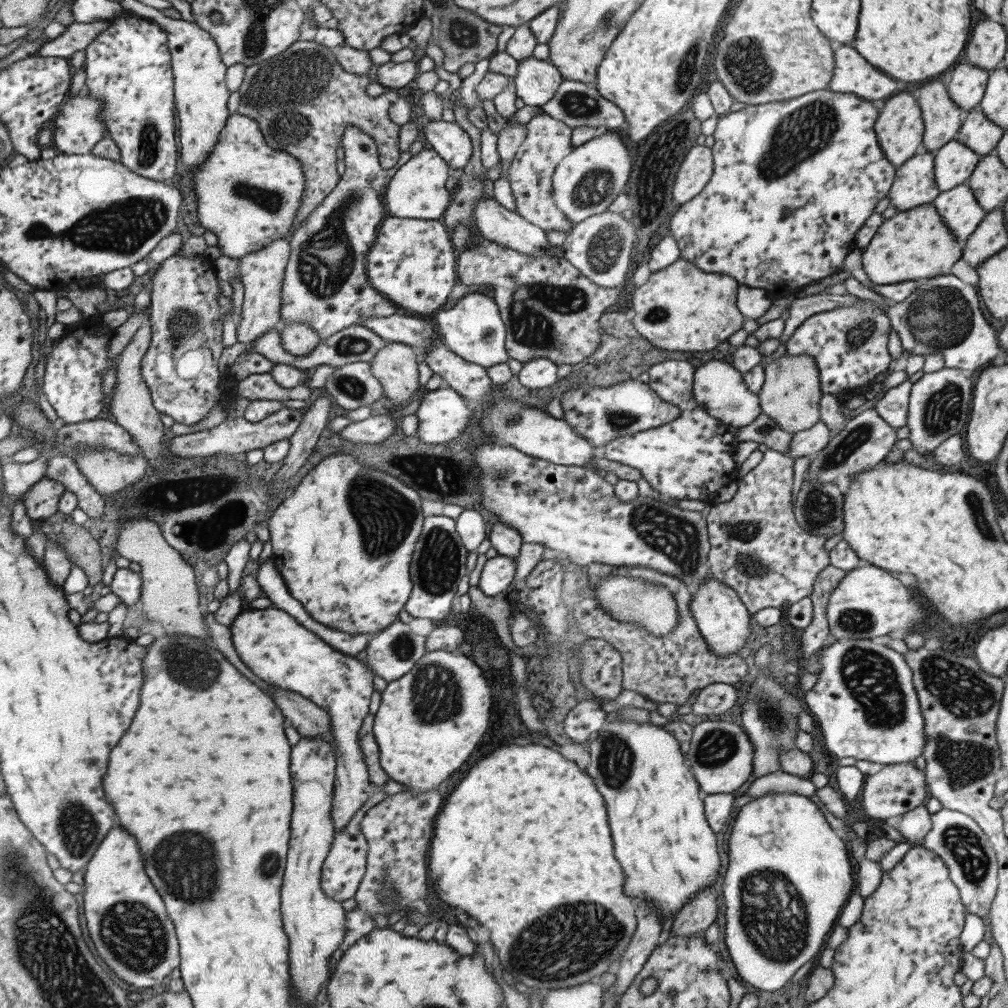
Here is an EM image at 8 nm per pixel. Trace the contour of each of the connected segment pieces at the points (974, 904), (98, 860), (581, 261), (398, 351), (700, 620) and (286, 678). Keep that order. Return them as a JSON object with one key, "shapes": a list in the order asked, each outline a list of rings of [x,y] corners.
{"shapes":[[[[942,808],[930,816],[930,829],[921,845],[946,864],[949,878],[957,887],[964,910],[979,918],[987,917],[998,883],[998,864],[987,836],[975,821],[961,812]]],[[[111,828],[84,868],[83,918],[97,954],[117,974],[117,978],[135,988],[149,988],[160,984],[165,976],[170,976],[170,972],[178,968],[178,944],[173,923],[167,916],[161,897],[144,873],[135,840],[121,828]]],[[[603,211],[585,220],[574,224],[559,247],[562,255],[583,276],[590,278],[596,285],[605,288],[619,288],[625,280],[629,270],[629,254],[633,244],[637,244],[637,237],[629,219],[622,217],[621,213]]],[[[387,343],[367,363],[371,375],[381,383],[384,402],[392,411],[419,388],[417,358],[417,352],[406,344]]],[[[710,574],[692,594],[688,609],[707,648],[720,657],[736,653],[745,644],[745,639],[749,637],[751,613],[747,612],[733,588],[715,580]]],[[[273,606],[241,610],[228,627],[232,647],[250,674],[276,688],[296,692],[328,714],[336,758],[330,818],[334,828],[343,832],[342,828],[376,790],[369,782],[358,743],[358,730],[368,713],[369,696],[373,691],[371,671],[355,656],[331,648],[284,610]]]]}

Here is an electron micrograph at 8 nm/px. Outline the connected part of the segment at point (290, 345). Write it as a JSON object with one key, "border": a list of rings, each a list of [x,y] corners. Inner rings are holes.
{"border":[[[303,323],[279,324],[279,342],[288,354],[306,358],[318,345],[319,337]]]}

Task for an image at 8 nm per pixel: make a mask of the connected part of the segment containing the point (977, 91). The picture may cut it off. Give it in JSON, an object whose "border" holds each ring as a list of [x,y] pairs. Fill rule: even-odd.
{"border":[[[958,64],[950,72],[945,86],[947,95],[963,112],[970,111],[981,101],[988,71],[974,65]]]}

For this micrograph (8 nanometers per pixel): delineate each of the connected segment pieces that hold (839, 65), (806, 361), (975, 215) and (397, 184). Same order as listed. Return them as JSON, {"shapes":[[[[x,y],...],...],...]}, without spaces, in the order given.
{"shapes":[[[[841,44],[835,50],[835,70],[829,81],[829,90],[850,92],[865,101],[885,100],[897,90],[897,82],[871,68],[853,48]]],[[[784,354],[777,360],[768,360],[763,384],[756,395],[760,412],[773,419],[779,429],[794,435],[813,427],[819,420],[819,397],[822,395],[813,357]]],[[[965,182],[940,192],[931,203],[961,248],[986,215]]],[[[423,149],[396,169],[386,186],[385,212],[404,219],[435,220],[441,218],[451,198],[445,189],[449,167],[434,151]]]]}

